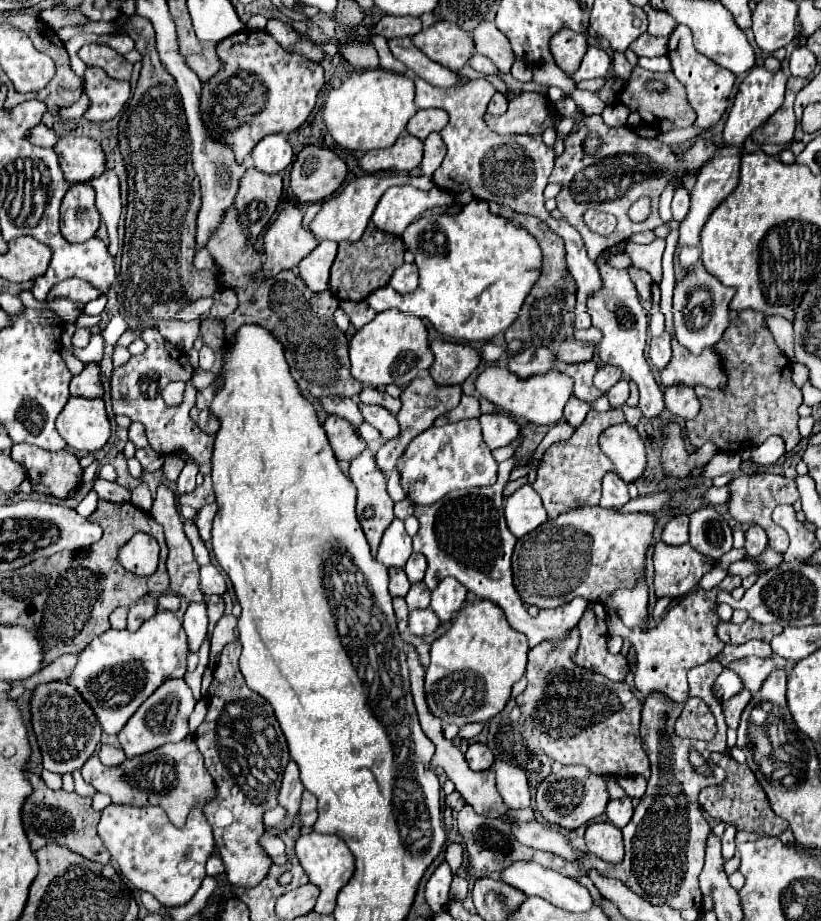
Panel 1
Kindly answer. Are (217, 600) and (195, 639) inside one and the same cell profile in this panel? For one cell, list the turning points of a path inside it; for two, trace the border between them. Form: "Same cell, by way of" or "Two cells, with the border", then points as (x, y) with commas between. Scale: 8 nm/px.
Two cells, with the border (206, 599), (207, 613), (209, 616), (209, 633)

